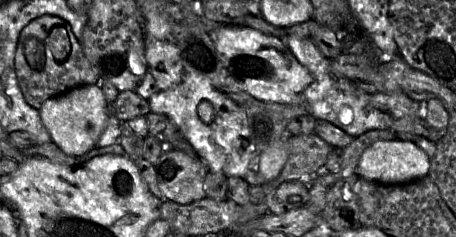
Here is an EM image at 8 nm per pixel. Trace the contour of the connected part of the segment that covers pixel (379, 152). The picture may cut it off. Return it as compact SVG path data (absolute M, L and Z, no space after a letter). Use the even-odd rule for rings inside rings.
M381 140L373 143L362 153L355 174L367 181L403 184L428 176L430 160L426 153L411 141Z

